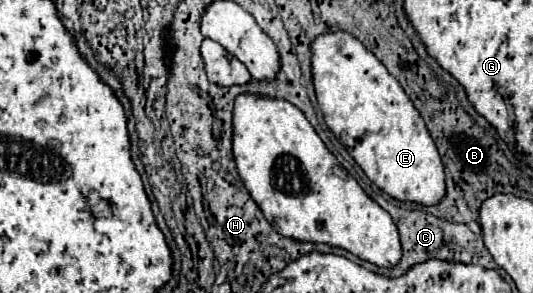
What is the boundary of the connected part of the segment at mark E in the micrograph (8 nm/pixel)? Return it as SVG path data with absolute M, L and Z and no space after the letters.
M328 32L318 36L312 44L312 80L318 98L318 106L324 114L324 122L334 134L344 134L342 142L356 164L364 170L364 174L386 194L396 200L410 200L424 206L438 204L444 194L444 166L440 154L436 150L434 140L430 138L426 124L412 100L400 86L400 82L386 70L386 66L352 34L348 32Z

